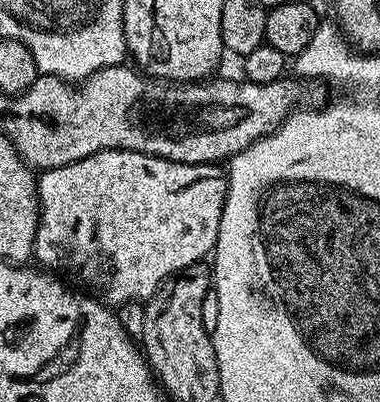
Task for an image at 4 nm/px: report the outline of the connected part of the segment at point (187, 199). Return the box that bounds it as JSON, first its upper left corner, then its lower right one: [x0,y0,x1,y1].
[33,149,229,307]

